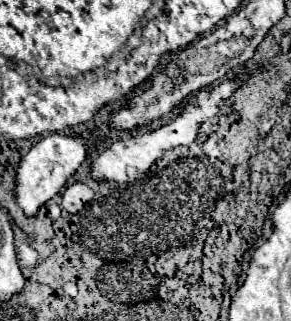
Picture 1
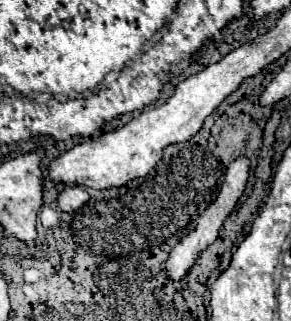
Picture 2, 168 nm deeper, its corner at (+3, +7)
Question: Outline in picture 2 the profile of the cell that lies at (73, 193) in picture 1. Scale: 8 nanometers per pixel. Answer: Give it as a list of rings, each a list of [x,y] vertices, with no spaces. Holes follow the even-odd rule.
[[[65,186],[59,194],[59,208],[63,212],[73,212],[89,200],[89,194],[83,186]]]

